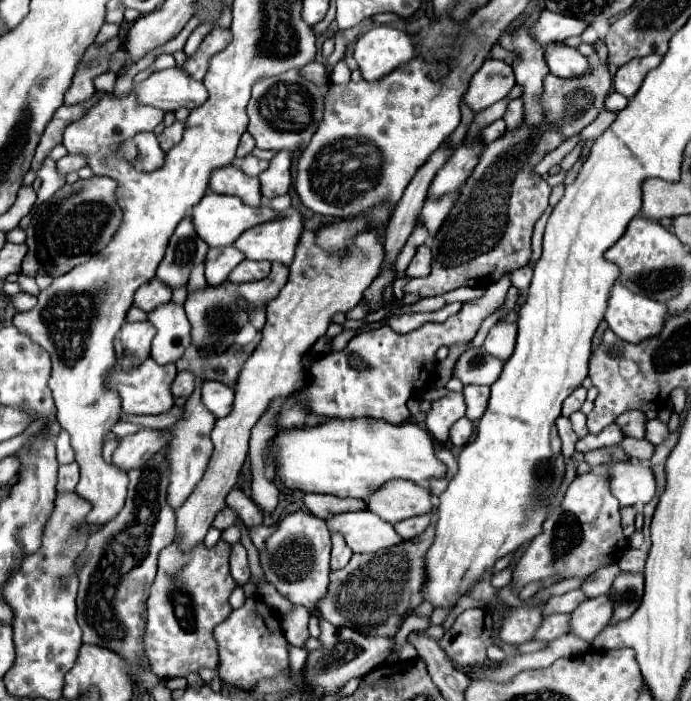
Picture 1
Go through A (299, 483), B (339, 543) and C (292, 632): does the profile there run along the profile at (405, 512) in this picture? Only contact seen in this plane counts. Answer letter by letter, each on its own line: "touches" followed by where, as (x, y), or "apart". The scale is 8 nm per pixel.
A: touches (392, 481)
B: apart
C: apart

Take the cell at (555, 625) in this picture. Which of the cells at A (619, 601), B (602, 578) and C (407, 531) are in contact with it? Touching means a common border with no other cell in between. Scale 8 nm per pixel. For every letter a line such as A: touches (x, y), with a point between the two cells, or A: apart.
A: apart
B: apart
C: apart

